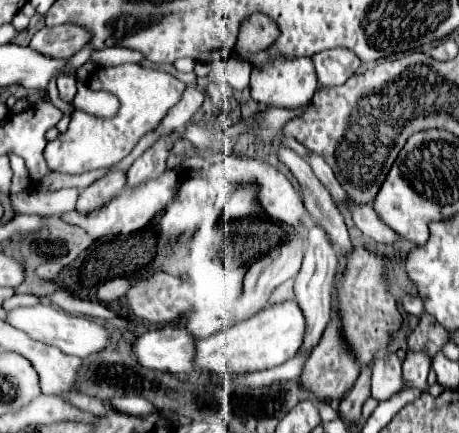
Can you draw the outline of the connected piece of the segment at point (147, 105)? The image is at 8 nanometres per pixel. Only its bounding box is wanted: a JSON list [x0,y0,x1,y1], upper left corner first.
[45,63,185,173]

